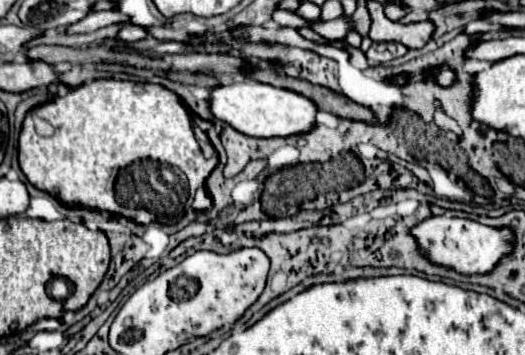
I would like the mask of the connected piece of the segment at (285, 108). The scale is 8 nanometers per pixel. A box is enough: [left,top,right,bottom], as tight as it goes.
[210,80,316,138]

